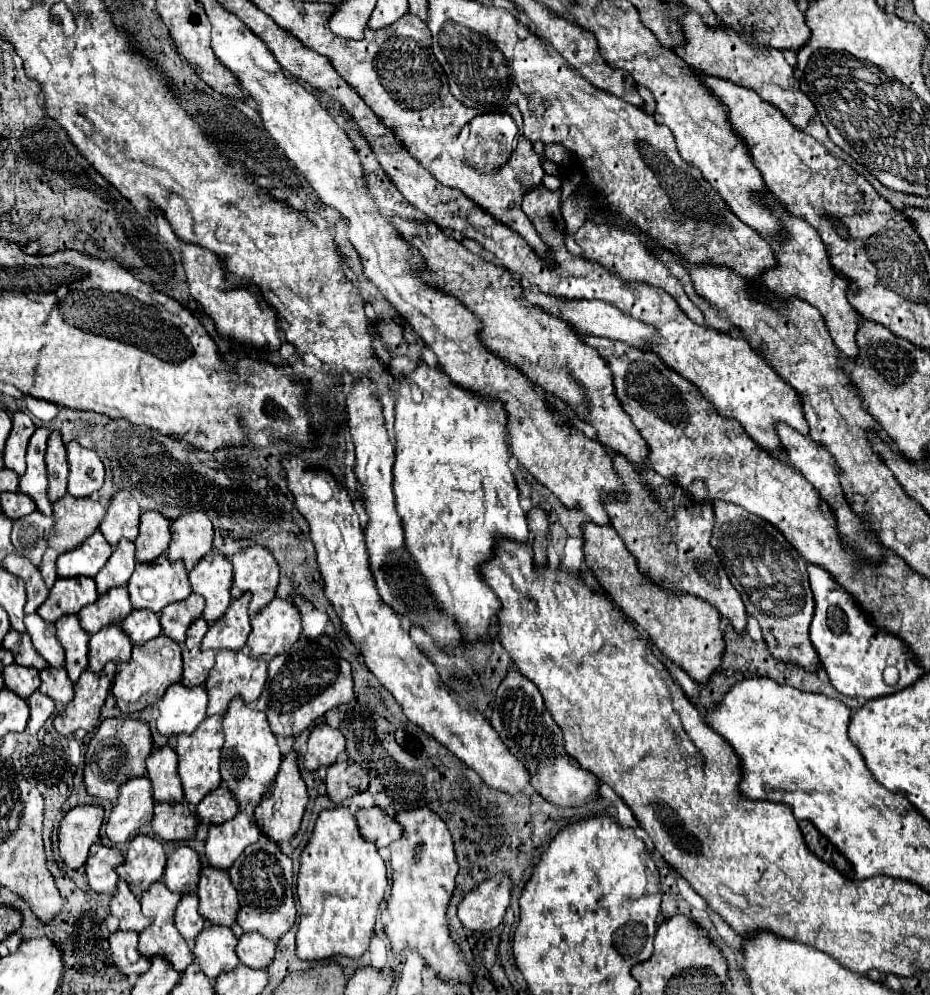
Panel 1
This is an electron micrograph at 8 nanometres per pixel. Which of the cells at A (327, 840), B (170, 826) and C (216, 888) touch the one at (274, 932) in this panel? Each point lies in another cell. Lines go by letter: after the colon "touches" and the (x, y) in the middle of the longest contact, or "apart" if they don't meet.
A: touches (296, 901)
B: apart
C: touches (237, 894)

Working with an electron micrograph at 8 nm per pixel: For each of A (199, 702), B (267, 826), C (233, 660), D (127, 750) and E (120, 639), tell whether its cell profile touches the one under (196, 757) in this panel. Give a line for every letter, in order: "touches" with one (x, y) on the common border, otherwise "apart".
A: touches (193, 730)
B: apart
C: touches (215, 715)
D: apart
E: apart

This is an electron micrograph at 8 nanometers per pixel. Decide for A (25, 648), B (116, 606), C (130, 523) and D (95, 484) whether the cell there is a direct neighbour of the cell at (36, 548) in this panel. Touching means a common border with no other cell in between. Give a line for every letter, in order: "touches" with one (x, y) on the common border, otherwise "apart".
A: apart
B: apart
C: apart
D: apart

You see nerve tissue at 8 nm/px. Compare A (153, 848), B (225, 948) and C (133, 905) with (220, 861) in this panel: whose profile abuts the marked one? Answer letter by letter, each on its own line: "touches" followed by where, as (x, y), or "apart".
A: apart
B: apart
C: apart

